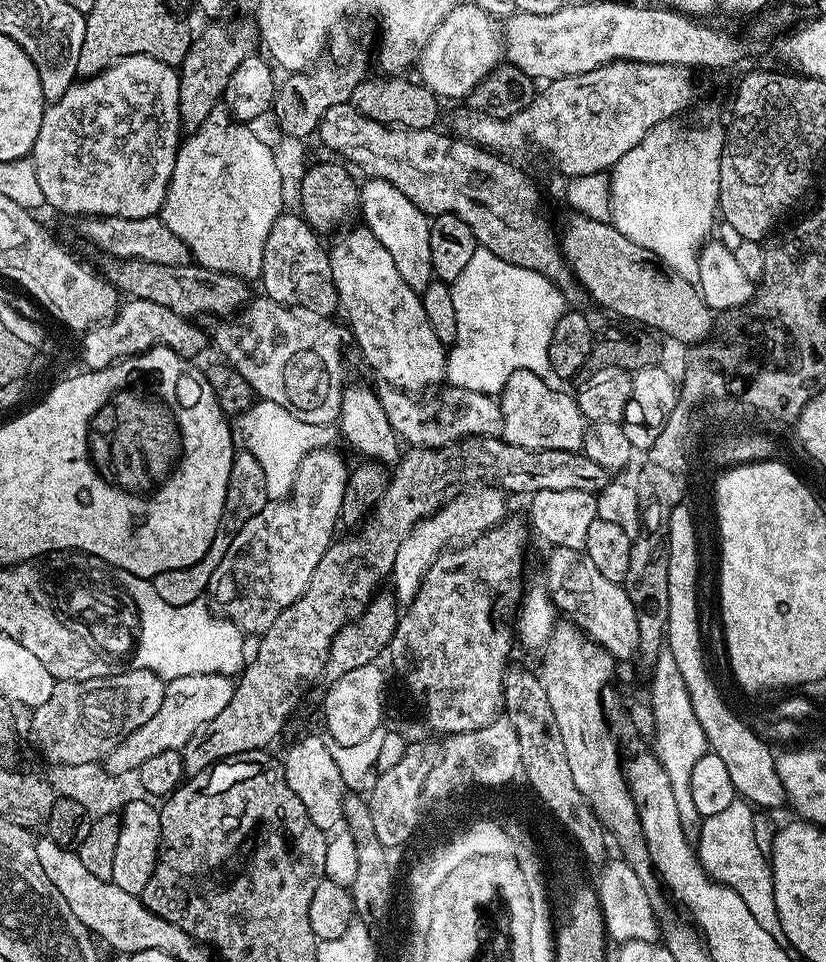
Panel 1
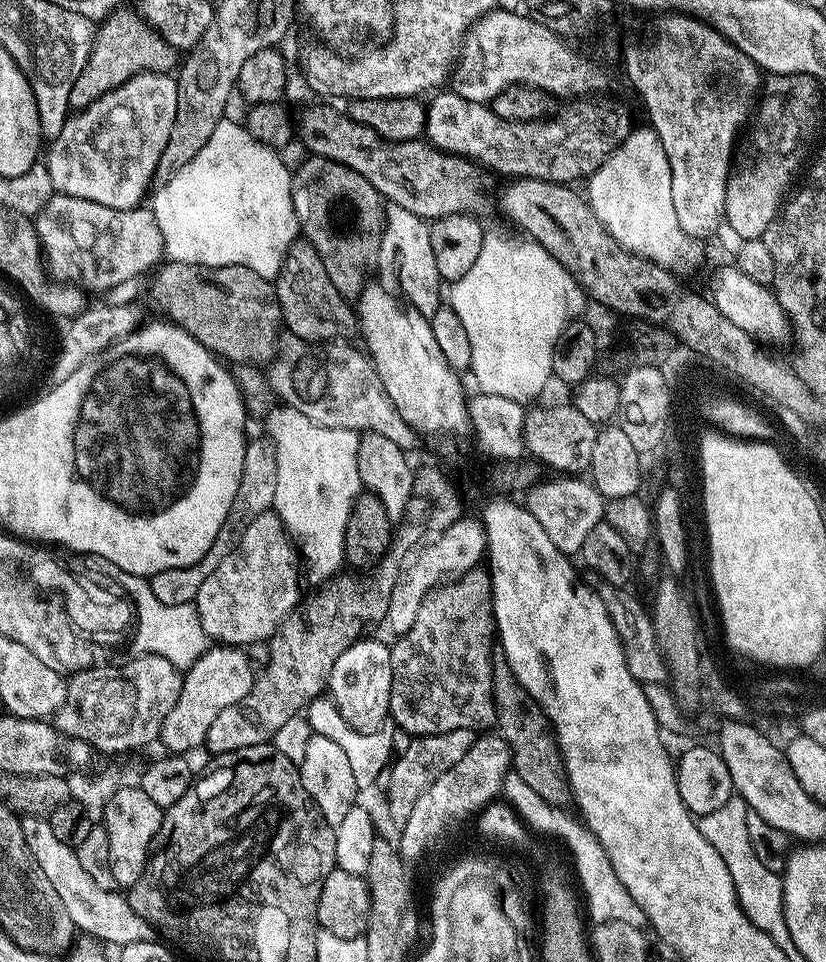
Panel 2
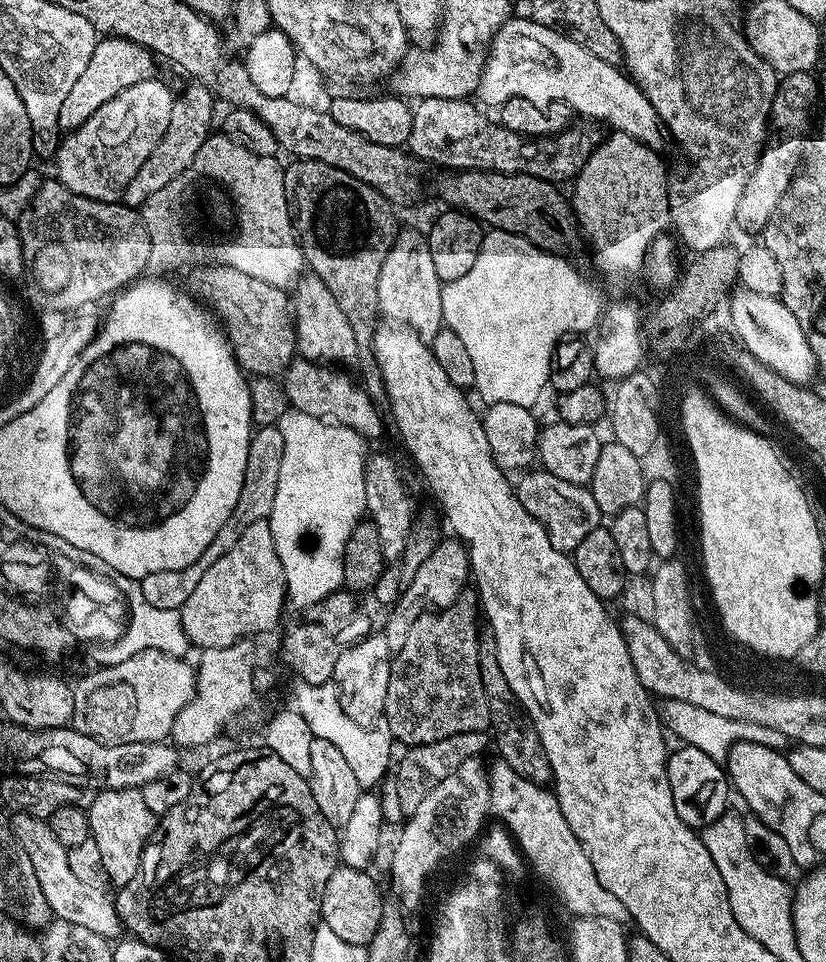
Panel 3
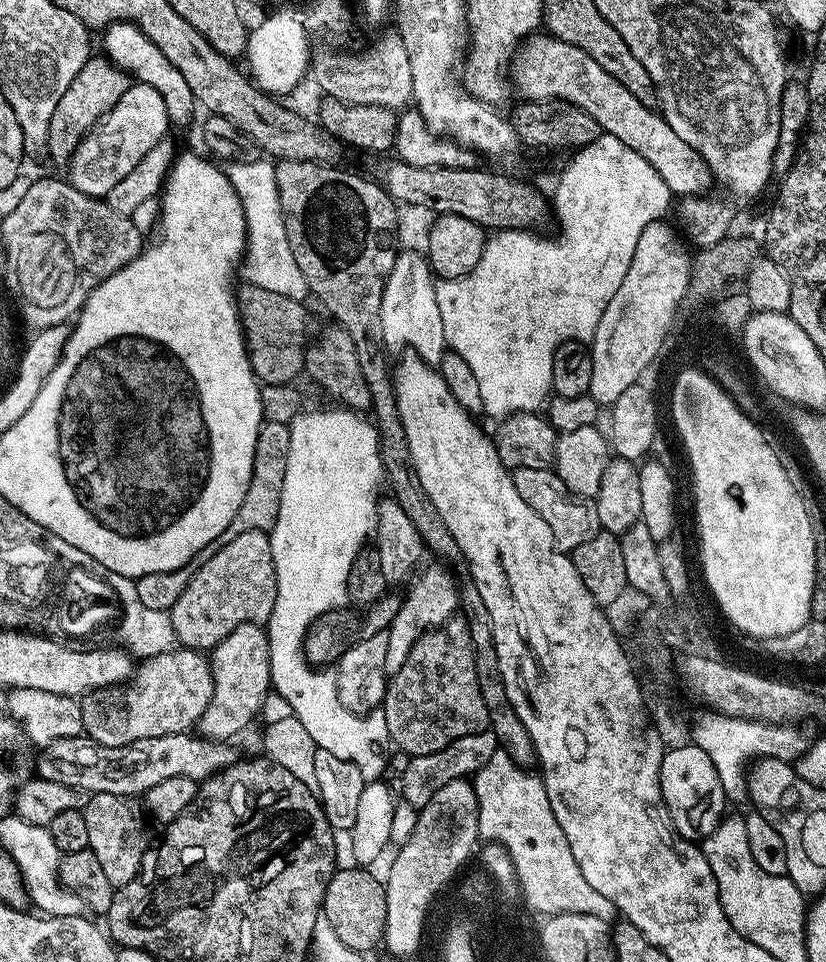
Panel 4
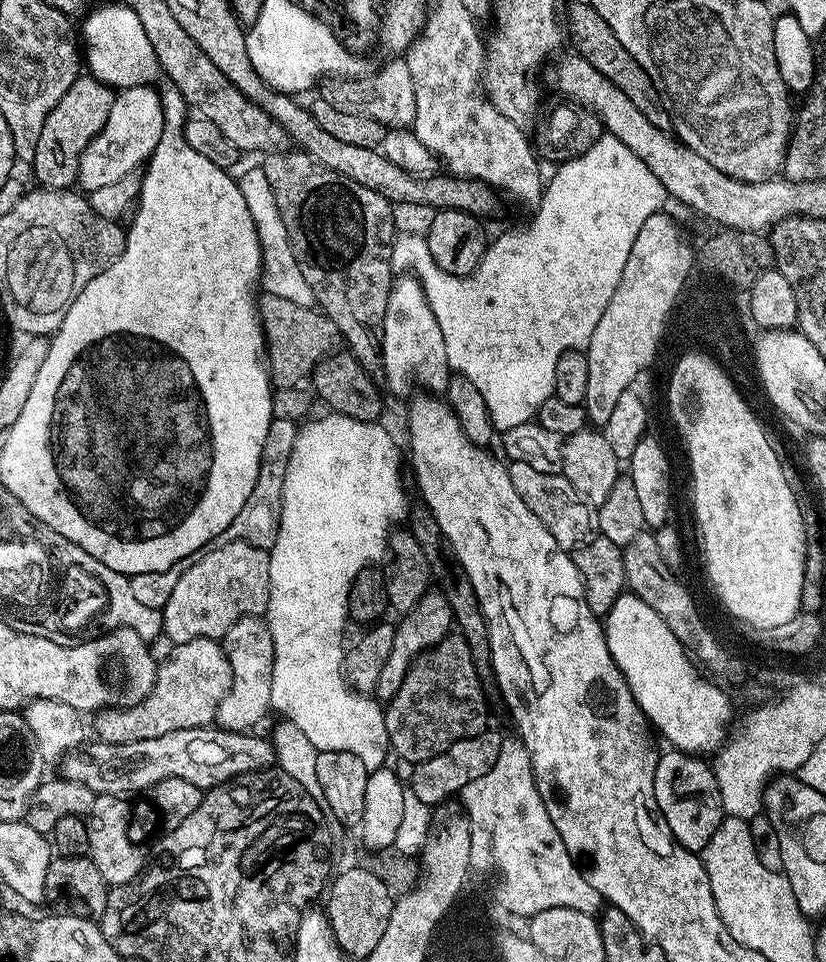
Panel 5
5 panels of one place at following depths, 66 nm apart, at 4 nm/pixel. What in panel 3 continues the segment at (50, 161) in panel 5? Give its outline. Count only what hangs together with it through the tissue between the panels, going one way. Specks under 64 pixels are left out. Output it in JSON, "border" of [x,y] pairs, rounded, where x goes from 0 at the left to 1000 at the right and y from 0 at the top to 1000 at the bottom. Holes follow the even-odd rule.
{"border":[[[131,35],[125,40],[117,41],[114,48],[114,56],[109,64],[104,64],[104,73],[99,73],[94,85],[90,85],[88,91],[80,98],[75,105],[75,111],[70,113],[70,131],[74,138],[88,137],[119,110],[133,106],[138,98],[148,98],[153,89],[162,89],[167,85],[177,85],[190,78],[189,67],[191,62],[179,51],[162,42],[156,42],[154,37],[144,35]]]}

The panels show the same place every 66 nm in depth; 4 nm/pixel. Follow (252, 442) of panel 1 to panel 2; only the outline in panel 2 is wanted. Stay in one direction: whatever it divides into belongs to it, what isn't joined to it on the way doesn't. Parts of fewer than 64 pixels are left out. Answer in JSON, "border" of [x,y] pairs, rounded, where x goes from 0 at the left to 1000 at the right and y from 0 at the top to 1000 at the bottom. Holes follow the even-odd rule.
{"border":[[[347,422],[331,423],[322,433],[322,440],[323,456],[334,470],[334,508],[329,528],[339,537],[339,544],[350,558],[362,568],[367,585],[370,587],[372,606],[374,603],[378,609],[386,609],[401,603],[410,591],[407,589],[418,585],[416,552],[426,533],[426,524],[438,510],[433,497],[435,454],[424,445],[385,443],[385,439],[375,439],[370,430],[361,430],[361,426]]]}

